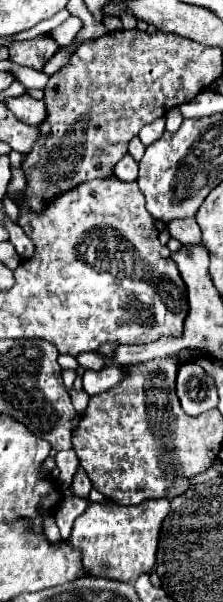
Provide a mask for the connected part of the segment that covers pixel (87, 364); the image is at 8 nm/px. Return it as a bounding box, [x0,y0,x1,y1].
[77,353,105,369]

